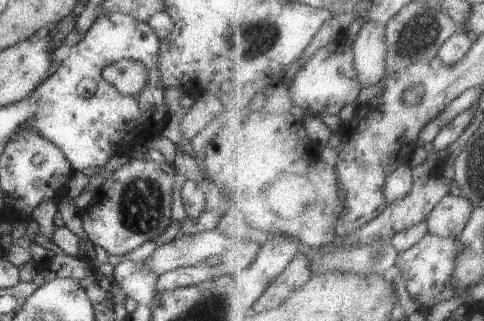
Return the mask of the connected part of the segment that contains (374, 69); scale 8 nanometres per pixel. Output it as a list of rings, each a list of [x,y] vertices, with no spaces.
[[[368,21],[355,40],[355,59],[361,83],[376,86],[388,78],[388,24]]]

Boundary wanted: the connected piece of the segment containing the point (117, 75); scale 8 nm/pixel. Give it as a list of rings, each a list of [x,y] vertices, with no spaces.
[[[133,57],[120,59],[101,73],[123,95],[139,95],[147,85],[147,68]]]

